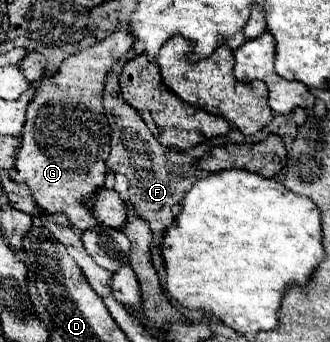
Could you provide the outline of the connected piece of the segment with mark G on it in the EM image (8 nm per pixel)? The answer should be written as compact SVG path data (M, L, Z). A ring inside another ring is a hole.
M120 24L106 40L64 60L58 72L46 78L36 90L26 110L24 140L16 168L22 180L32 188L40 208L46 212L64 212L78 230L96 226L96 220L82 200L104 186L106 158L110 154L110 128L106 116L102 116L104 80L114 62L122 60L132 46L134 42L132 34L128 34L128 24Z

